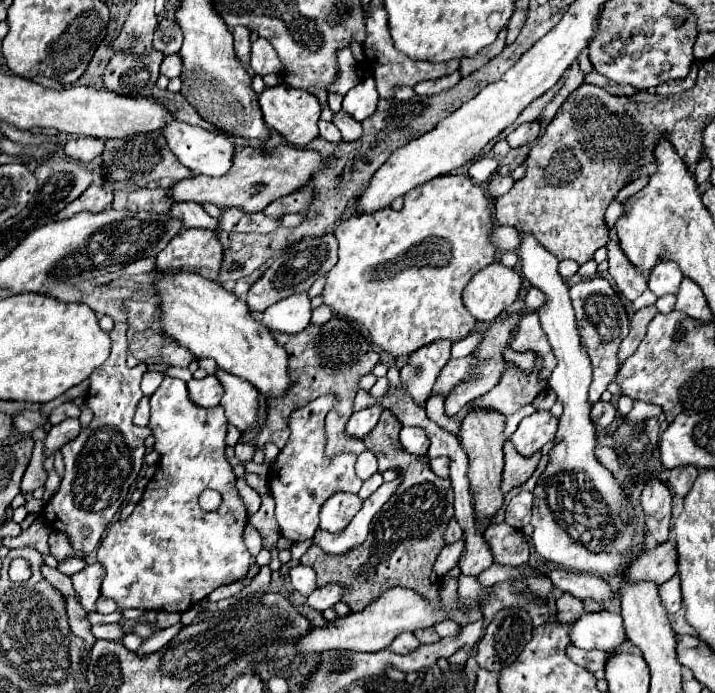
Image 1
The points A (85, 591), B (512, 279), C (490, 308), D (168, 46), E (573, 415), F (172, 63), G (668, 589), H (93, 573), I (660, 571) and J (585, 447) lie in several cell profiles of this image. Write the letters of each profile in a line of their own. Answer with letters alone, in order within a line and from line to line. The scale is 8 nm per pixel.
A H
B C
D
E J
F
G
I

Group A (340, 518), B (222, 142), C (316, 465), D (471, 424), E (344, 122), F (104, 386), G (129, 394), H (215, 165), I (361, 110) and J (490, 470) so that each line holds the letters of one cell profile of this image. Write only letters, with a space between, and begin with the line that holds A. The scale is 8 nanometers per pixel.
A
B H
C
D J
E
F G
I

